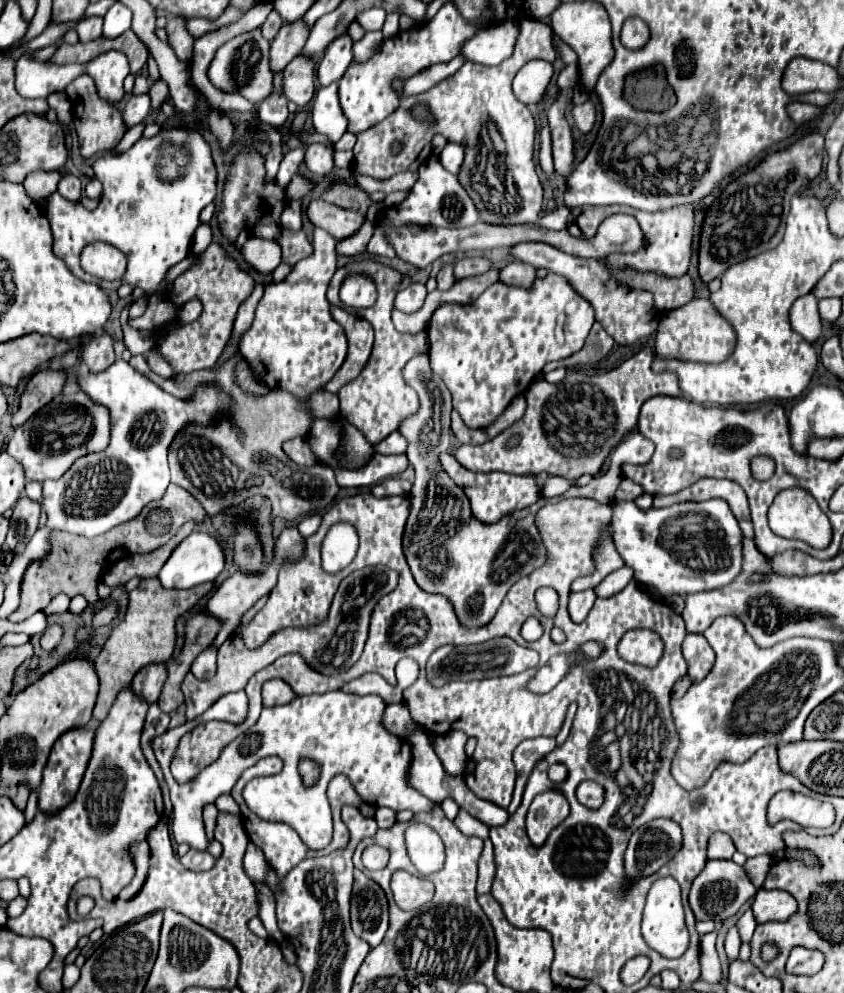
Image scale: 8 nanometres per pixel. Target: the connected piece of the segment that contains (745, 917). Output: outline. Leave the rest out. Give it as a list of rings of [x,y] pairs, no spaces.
[[[746,910],[746,912],[738,918],[736,926],[738,926],[738,932],[740,932],[742,942],[748,942],[748,940],[750,940],[750,936],[752,936],[752,932],[754,932],[754,928],[756,928],[756,920],[754,920],[752,912],[750,912],[750,910]]]

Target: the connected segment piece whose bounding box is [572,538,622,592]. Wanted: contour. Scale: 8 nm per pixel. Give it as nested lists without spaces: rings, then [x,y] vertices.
[[[604,538],[604,540],[598,540],[596,542],[596,554],[594,554],[594,572],[588,574],[588,576],[582,576],[582,578],[576,578],[574,584],[572,584],[572,592],[580,592],[580,590],[588,590],[588,588],[594,588],[596,584],[600,584],[610,572],[618,570],[622,566],[622,556],[616,552],[614,544],[610,538]]]

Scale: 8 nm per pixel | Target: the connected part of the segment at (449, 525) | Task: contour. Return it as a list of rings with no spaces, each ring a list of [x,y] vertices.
[[[416,468],[416,480],[410,492],[410,516],[404,532],[404,552],[414,580],[424,592],[446,596],[464,628],[478,628],[488,624],[494,618],[508,590],[520,578],[532,574],[546,562],[546,548],[534,524],[538,508],[540,504],[534,504],[526,508],[526,512],[514,512],[514,516],[502,518],[498,524],[480,524],[478,520],[472,520],[470,502],[466,500],[462,488],[456,488],[448,476],[432,476],[424,494],[424,472],[418,472]]]

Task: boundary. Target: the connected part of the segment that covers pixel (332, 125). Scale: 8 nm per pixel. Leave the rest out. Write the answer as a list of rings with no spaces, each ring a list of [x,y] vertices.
[[[338,84],[320,88],[312,106],[312,120],[316,132],[328,136],[332,142],[338,142],[348,130],[348,120],[338,102]]]

